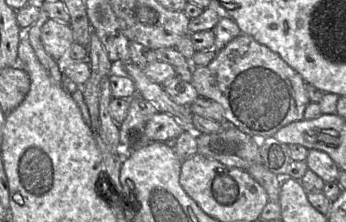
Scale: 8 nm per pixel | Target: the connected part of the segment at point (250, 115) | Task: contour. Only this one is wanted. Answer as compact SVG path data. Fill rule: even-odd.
M240 34L227 43L206 66L193 67L190 83L200 97L211 99L222 106L225 120L259 141L273 137L278 130L291 122L304 119L305 108L310 102L303 78L277 53L247 34Z

